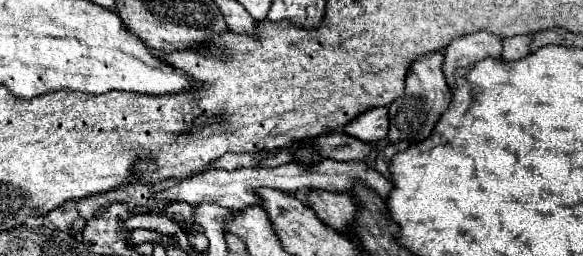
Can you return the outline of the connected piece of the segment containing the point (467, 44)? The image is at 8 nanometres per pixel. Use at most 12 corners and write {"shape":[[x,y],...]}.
{"shape":[[487,30],[455,38],[445,48],[443,74],[501,56],[501,38]]}

